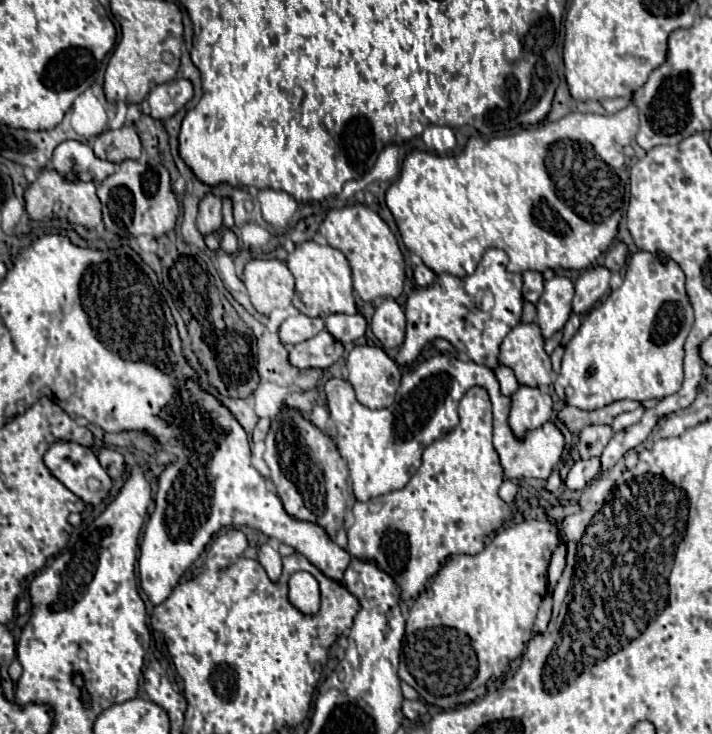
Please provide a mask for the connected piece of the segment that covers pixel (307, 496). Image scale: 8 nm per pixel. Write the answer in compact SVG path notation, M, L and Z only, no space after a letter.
M282 410L280 416L272 420L272 428L266 436L264 462L270 468L270 478L276 486L276 492L282 500L284 510L296 520L318 524L334 540L338 530L342 528L342 522L344 522L346 498L350 496L350 472L346 466L346 460L340 456L340 452L332 444L332 440L328 440L328 436L324 436L324 432L318 430L312 422L304 420L302 414Z

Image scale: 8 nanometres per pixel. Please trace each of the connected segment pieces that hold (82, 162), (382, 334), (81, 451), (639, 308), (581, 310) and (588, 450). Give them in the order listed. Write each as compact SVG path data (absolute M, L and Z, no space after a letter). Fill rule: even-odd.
M66 140L56 148L52 166L64 180L76 182L94 178L94 184L108 178L116 168L116 164L108 164L108 160L96 160L96 156L92 156L92 148L76 140Z
M392 298L380 300L370 320L370 328L384 348L400 348L404 342L404 328L406 328L404 310Z
M56 442L50 446L50 450L44 456L44 464L50 468L50 472L68 488L72 490L78 498L82 498L88 504L100 504L108 498L110 488L112 488L112 480L110 476L104 472L104 468L100 466L96 454L90 448L84 448L80 444L74 442ZM90 482L98 482L98 488L92 488Z
M638 250L630 256L628 260L628 268L626 268L626 274L624 274L624 282L620 288L612 290L608 294L608 298L604 302L600 302L596 308L592 308L584 322L580 324L578 332L574 334L574 338L566 344L566 350L564 350L564 356L562 356L562 368L560 368L560 374L558 378L554 380L554 390L556 394L560 396L560 400L564 400L566 404L572 404L580 410L596 410L596 408L602 408L602 406L608 406L616 400L636 400L636 402L644 402L644 400L650 400L650 398L664 398L664 396L670 396L674 392L680 390L682 386L682 380L684 380L684 372L682 372L682 358L684 358L684 342L686 342L686 336L692 328L692 322L694 322L694 310L692 310L692 304L688 300L688 294L686 294L686 286L684 286L684 272L682 268L674 262L674 260L664 260L660 254L654 254L654 252L646 252L646 250Z
M604 266L582 272L574 284L574 314L584 316L598 300L602 300L610 290L612 272Z
M592 426L592 428L584 428L584 432L580 432L578 436L578 454L582 460L600 456L600 452L604 450L604 446L608 444L608 440L612 438L612 428L610 426Z

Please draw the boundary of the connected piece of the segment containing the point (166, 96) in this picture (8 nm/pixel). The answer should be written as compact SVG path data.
M186 78L160 84L152 88L148 94L150 116L156 120L164 120L176 114L190 98L192 98L192 82Z

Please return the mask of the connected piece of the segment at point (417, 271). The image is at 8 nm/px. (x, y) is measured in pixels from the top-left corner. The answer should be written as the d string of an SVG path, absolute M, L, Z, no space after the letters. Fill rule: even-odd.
M420 264L420 266L414 268L414 278L416 278L416 284L418 284L420 288L426 288L426 286L430 286L430 284L436 280L436 274L434 274L428 266Z

